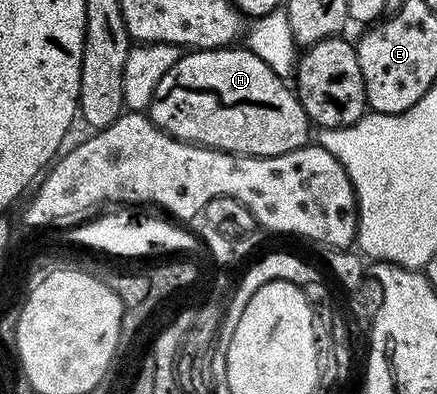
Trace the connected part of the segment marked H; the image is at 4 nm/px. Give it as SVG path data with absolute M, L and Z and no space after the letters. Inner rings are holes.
M246 46L191 49L166 70L147 115L170 136L236 155L277 157L307 147L312 123L291 85Z

